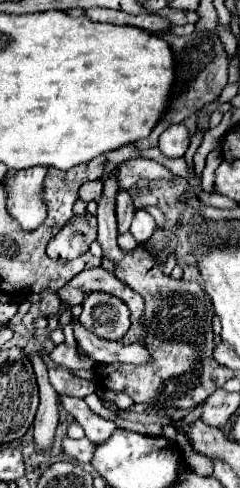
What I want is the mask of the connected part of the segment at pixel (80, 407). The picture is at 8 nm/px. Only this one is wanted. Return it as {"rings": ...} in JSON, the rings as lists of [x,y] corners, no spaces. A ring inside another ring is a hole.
{"rings":[[[61,395],[59,401],[75,417],[75,421],[85,429],[87,439],[93,441],[95,445],[103,443],[103,439],[109,439],[113,435],[113,431],[117,429],[117,425],[113,421],[107,421],[107,419],[95,415],[87,407],[87,403],[83,399],[75,399],[75,397],[69,397],[69,395]]]}

